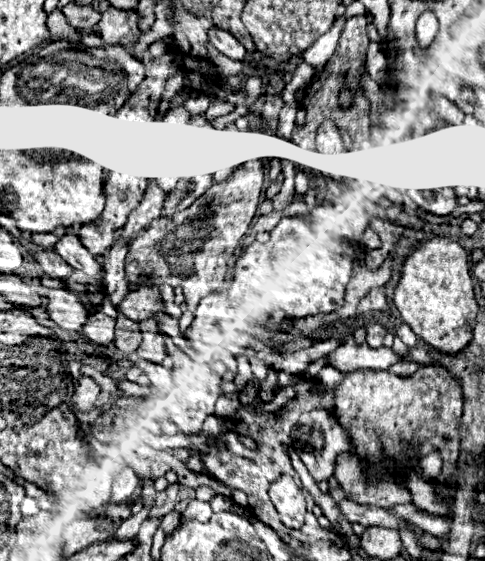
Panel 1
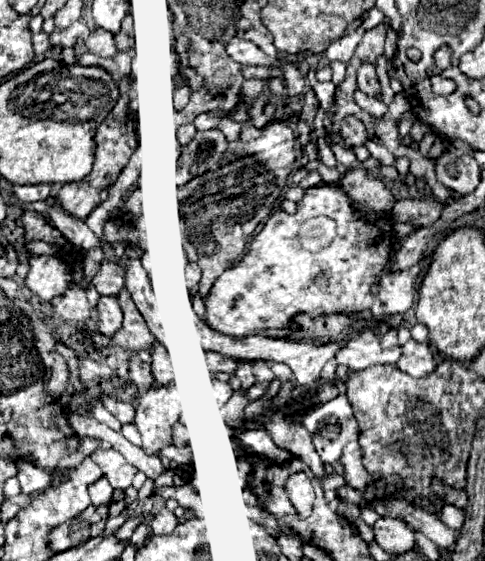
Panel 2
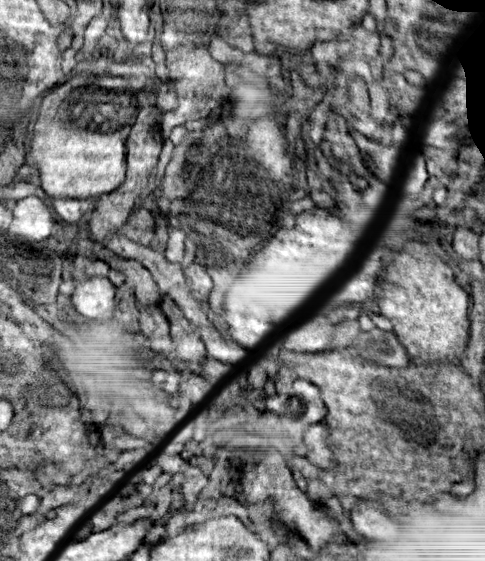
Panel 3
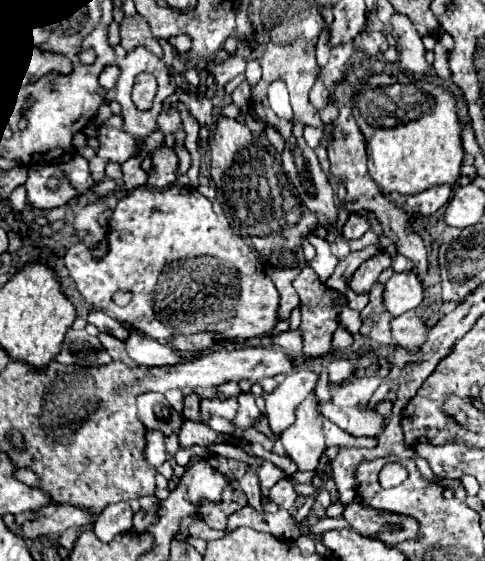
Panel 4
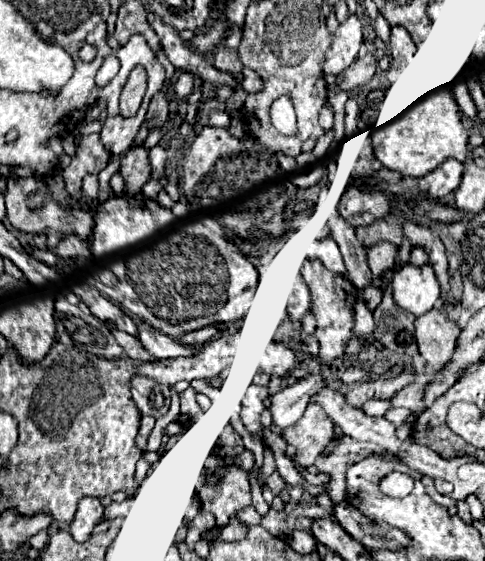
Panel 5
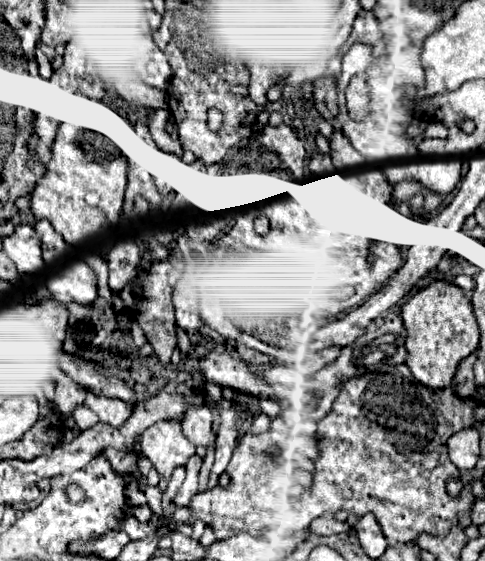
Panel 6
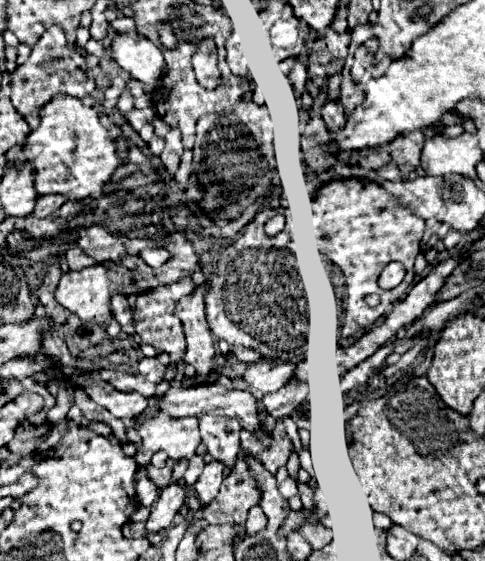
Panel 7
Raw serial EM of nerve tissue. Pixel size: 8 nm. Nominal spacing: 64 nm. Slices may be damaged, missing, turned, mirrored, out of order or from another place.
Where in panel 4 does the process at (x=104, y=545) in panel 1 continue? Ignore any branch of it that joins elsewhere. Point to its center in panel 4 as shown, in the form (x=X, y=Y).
(x=368, y=556)

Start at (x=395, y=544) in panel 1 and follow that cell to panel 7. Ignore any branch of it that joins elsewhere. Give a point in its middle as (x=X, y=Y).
(x=402, y=543)

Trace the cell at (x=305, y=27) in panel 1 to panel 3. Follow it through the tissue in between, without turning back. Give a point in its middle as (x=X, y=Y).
(x=284, y=15)

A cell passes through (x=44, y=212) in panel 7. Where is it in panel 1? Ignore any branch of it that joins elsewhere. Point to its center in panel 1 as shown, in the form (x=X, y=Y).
(x=48, y=240)

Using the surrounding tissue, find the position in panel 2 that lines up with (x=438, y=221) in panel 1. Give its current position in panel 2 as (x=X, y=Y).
(x=463, y=196)

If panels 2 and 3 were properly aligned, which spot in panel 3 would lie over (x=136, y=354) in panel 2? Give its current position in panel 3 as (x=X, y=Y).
(x=184, y=364)

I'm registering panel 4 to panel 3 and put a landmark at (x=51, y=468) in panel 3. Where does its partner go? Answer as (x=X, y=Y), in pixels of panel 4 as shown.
(x=446, y=450)

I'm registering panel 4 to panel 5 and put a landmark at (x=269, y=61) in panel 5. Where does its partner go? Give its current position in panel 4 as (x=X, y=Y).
(x=265, y=45)

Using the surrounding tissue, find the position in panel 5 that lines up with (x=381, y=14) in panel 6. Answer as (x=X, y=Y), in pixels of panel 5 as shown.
(x=116, y=4)

